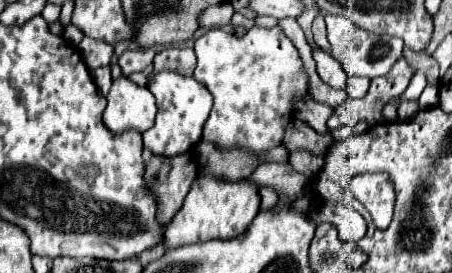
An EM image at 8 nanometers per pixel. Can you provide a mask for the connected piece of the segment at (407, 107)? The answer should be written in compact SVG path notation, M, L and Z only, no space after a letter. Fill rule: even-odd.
M402 102L398 108L398 120L412 120L420 112L418 102Z

